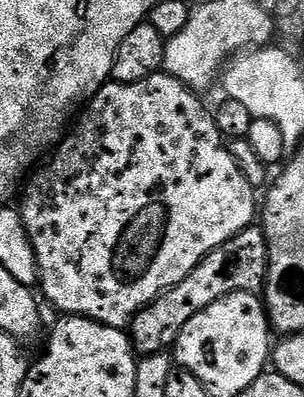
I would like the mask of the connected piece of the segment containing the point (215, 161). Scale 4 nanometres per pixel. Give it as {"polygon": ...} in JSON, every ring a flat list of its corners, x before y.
{"polygon":[[167,73,151,75,133,83,109,81,93,99,88,100,86,106,79,112,74,126,60,140,54,154,39,168,41,171,37,170,27,180,28,188,24,191,24,200,18,203,18,210,20,216,24,218,26,233,30,237,38,261,39,290,44,290,45,297,60,310,60,313,84,315,102,325,127,328,132,322,132,316,138,314,144,307,150,306,160,295,174,289,174,285,186,281,186,277,194,273,202,257,206,257,214,249,218,249,218,245,230,241,257,222,257,188,252,187,243,175,243,170,229,151,225,136,220,134,213,112,207,111,200,99,203,98,192,88,187,87,182,80,175,79]]}

